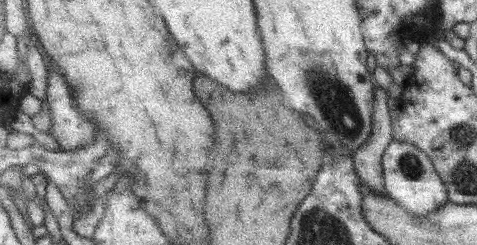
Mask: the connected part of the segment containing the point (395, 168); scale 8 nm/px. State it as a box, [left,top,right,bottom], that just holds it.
[381,138,447,217]

